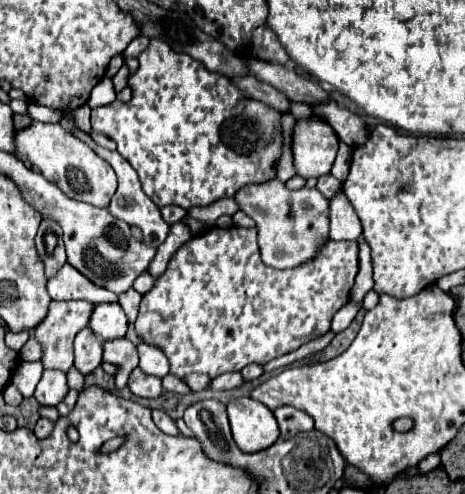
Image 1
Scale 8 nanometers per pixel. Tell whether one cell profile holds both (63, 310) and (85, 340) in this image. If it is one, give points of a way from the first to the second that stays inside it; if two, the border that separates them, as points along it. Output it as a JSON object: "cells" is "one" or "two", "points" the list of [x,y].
{"cells":"two","points":[[74,366],[75,355],[73,352],[73,342],[75,341],[76,335],[82,329],[85,329],[88,326]]}

